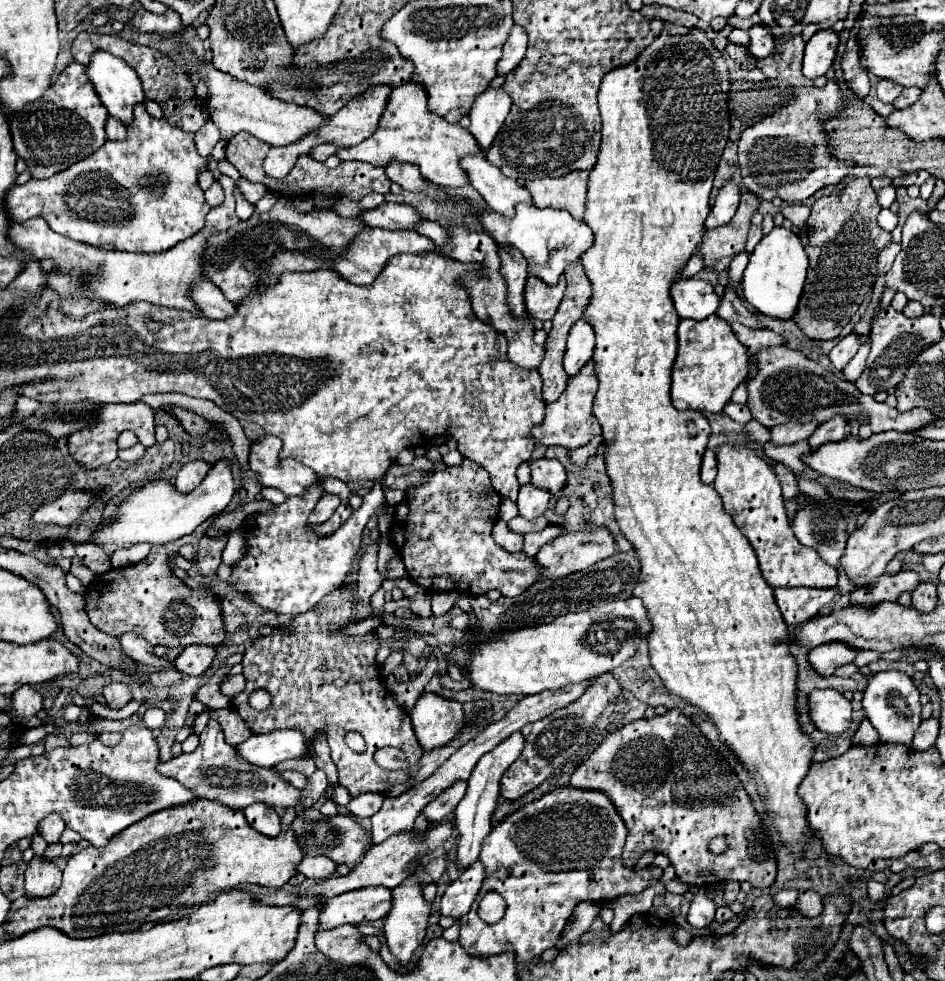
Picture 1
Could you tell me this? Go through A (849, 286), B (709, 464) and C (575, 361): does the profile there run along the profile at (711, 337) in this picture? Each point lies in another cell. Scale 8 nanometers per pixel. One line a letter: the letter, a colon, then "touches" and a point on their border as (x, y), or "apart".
A: apart
B: apart
C: apart

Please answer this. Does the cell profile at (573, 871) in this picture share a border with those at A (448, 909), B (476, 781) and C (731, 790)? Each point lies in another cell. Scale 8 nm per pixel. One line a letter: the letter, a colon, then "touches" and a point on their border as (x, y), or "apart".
A: touches (477, 892)
B: touches (482, 842)
C: touches (619, 815)

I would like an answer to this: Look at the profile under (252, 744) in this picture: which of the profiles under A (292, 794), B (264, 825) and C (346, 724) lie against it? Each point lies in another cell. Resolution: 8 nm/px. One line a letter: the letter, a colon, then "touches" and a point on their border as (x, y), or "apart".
A: touches (250, 763)
B: apart
C: touches (284, 729)

